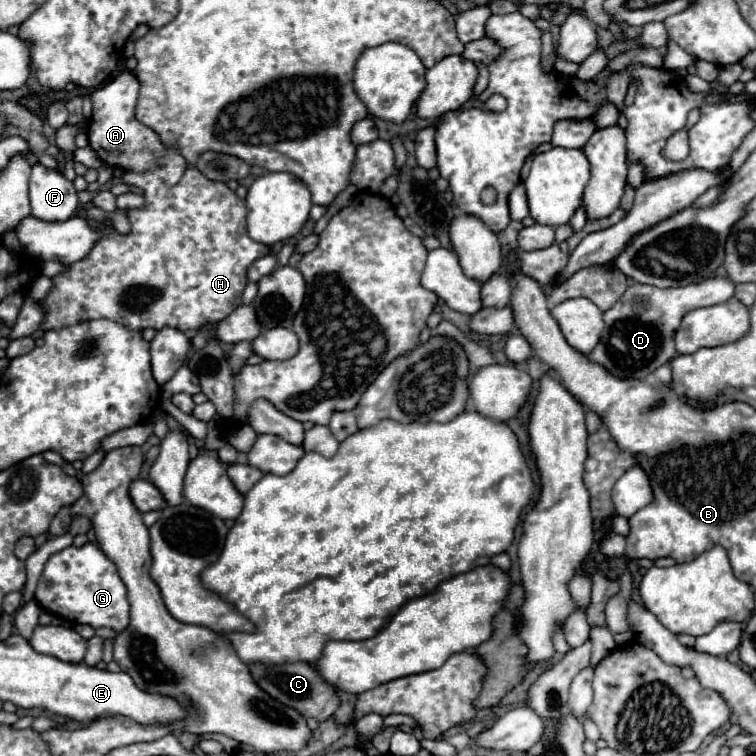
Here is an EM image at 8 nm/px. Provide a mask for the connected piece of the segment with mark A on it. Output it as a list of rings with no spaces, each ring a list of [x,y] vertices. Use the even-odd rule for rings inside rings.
[[[121,72],[103,88],[91,94],[93,116],[89,120],[89,146],[97,152],[97,158],[111,168],[123,168],[125,172],[153,170],[161,182],[175,186],[187,170],[187,160],[177,146],[165,146],[149,126],[143,126],[135,118],[135,104],[139,96],[139,80],[131,72]]]

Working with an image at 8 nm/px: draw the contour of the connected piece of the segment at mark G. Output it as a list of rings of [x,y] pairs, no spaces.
[[[85,544],[81,548],[69,546],[53,554],[41,574],[35,590],[35,600],[51,614],[63,616],[75,624],[89,624],[93,628],[113,628],[123,632],[129,624],[129,602],[125,584],[121,582],[115,564],[103,554],[97,544]]]

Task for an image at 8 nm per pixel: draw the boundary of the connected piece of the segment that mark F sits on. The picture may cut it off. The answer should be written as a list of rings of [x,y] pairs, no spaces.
[[[35,164],[29,178],[31,214],[39,220],[55,222],[71,218],[79,208],[77,190],[59,170]]]

